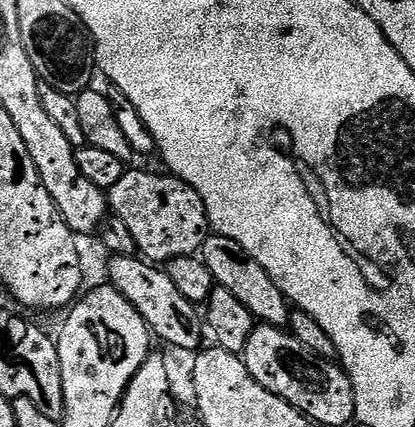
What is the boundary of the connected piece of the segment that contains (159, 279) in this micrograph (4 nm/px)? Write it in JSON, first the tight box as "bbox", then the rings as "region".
{"bbox":[108,256,204,352],"region":[[[111,256],[108,260],[109,284],[119,290],[124,298],[135,307],[149,330],[156,334],[170,347],[182,348],[195,352],[201,348],[204,323],[197,306],[179,294],[165,270],[142,260],[139,256]]]}

